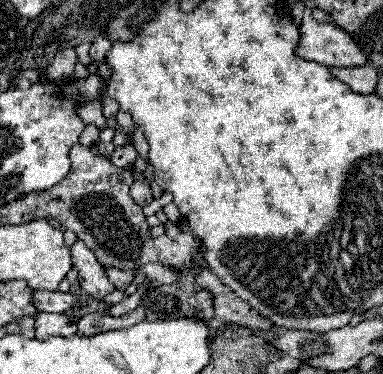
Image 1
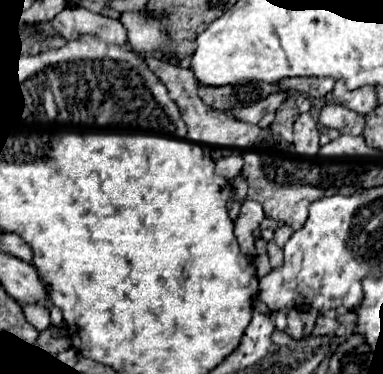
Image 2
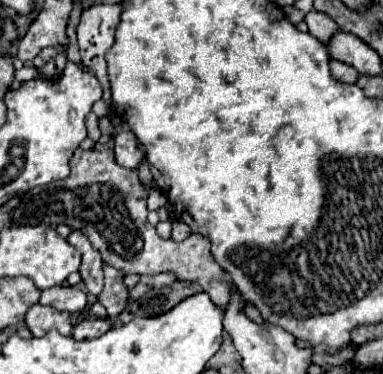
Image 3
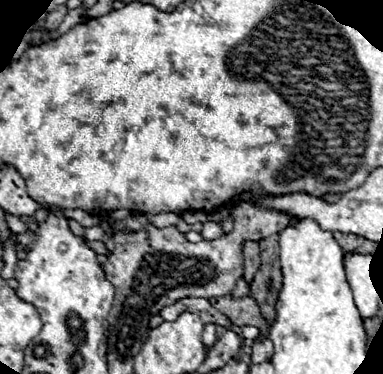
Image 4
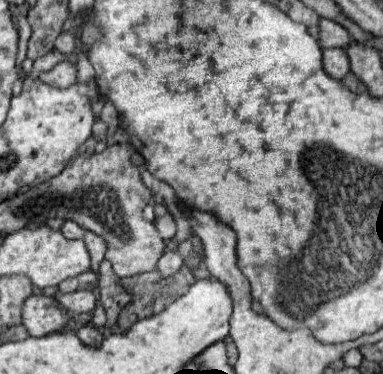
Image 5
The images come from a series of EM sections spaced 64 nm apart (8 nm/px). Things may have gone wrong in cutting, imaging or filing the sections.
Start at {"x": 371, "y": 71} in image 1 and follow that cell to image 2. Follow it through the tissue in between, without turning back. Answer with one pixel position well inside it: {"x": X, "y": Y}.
{"x": 11, "y": 242}

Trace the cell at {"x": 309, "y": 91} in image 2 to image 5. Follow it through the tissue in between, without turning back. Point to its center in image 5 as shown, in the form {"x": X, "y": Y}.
{"x": 90, "y": 336}

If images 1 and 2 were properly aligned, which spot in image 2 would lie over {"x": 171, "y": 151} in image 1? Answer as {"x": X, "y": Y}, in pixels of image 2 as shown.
{"x": 205, "y": 212}

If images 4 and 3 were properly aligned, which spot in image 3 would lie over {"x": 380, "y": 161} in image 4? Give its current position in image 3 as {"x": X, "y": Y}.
{"x": 313, "y": 334}

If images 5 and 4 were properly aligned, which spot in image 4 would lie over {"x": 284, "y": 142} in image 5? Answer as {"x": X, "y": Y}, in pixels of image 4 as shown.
{"x": 202, "y": 85}

